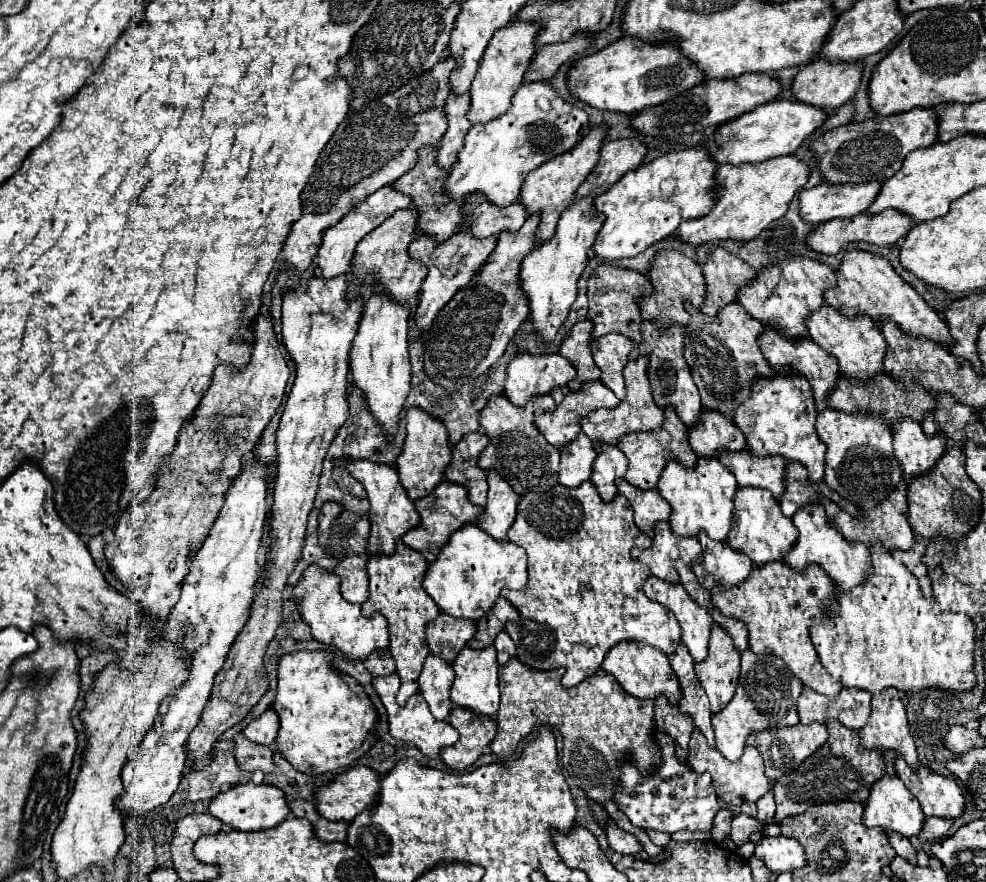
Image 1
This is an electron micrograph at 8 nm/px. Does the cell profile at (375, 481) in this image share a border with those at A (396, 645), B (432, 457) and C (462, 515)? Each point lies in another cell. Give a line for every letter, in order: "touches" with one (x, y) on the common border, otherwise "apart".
A: touches (387, 553)
B: touches (402, 484)
C: touches (418, 521)

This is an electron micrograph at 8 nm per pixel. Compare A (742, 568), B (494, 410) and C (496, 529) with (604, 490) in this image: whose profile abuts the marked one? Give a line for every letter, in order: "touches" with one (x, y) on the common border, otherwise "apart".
A: apart
B: apart
C: apart

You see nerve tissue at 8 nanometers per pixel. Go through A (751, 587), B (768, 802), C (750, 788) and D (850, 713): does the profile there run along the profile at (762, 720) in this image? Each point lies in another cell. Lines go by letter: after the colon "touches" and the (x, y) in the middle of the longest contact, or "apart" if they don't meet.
A: touches (783, 661)
B: apart
C: touches (726, 757)
D: touches (796, 704)

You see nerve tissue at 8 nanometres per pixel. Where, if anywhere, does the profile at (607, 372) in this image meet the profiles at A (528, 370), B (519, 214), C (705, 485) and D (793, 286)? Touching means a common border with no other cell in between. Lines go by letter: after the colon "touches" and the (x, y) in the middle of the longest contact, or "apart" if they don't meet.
A: apart
B: apart
C: apart
D: apart

